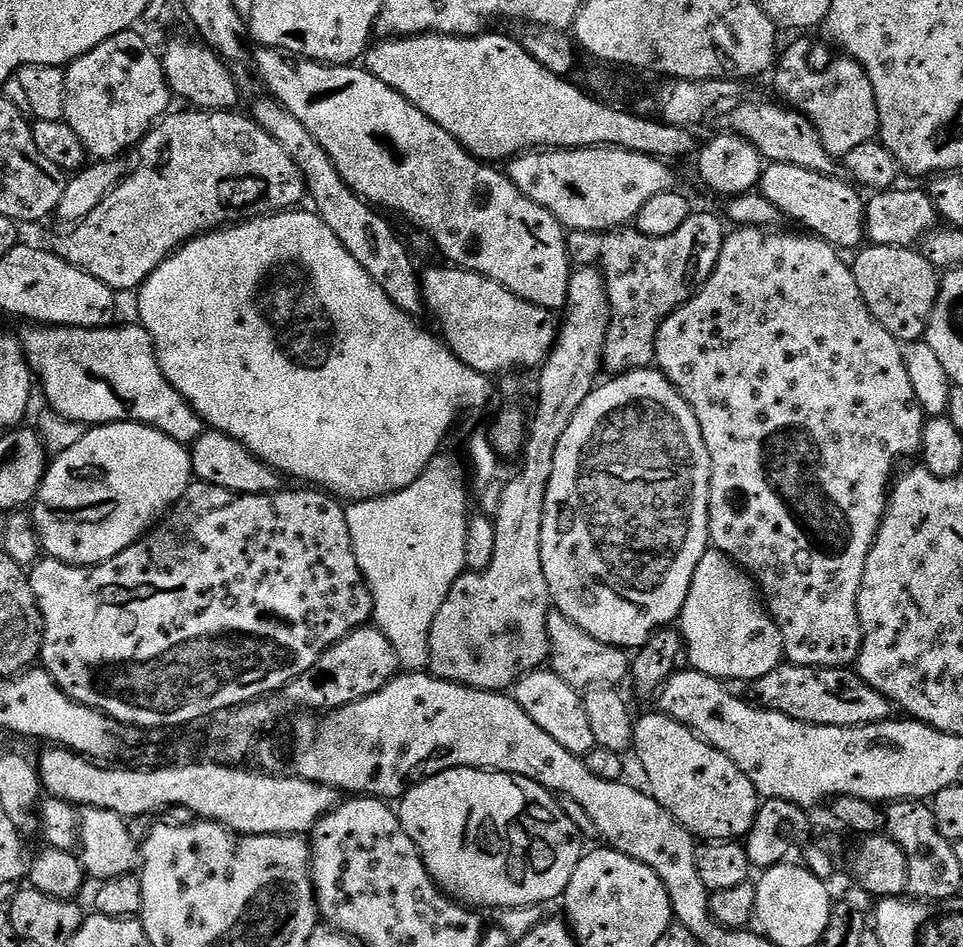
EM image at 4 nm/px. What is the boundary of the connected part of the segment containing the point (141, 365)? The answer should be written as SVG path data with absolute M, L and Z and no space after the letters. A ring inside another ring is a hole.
M139 323L124 324L121 328L58 328L55 326L32 326L22 336L24 357L35 379L44 387L47 407L62 418L85 426L102 424L144 424L158 430L174 442L191 446L204 431L206 425L198 413L174 390L174 386L162 374L156 357L156 348L148 331Z

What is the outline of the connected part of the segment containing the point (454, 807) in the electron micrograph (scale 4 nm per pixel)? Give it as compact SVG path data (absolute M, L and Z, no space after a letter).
M446 768L437 771L437 776L424 780L421 784L413 783L405 791L398 804L398 815L406 834L418 846L420 856L424 860L426 870L432 875L432 880L445 896L473 909L490 908L526 908L532 905L547 905L547 900L559 901L564 895L570 878L574 878L574 870L586 851L586 841L580 835L578 826L570 822L570 818L560 809L560 800L553 793L546 791L538 782L530 778L522 778L505 772L485 772L482 768Z

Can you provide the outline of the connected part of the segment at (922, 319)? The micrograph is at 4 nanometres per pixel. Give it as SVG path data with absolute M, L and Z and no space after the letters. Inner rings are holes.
M872 244L861 247L855 256L856 261L853 259L850 267L870 314L874 314L876 321L890 330L890 334L901 345L907 346L915 340L925 339L928 319L932 317L940 293L941 277L923 251L915 247L891 248Z

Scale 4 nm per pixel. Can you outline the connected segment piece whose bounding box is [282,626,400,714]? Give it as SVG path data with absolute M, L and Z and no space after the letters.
M375 626L356 628L346 638L342 638L330 650L298 678L291 680L282 690L292 704L300 708L313 708L319 714L328 714L337 708L358 702L386 686L398 675L400 663L390 646L390 638Z

